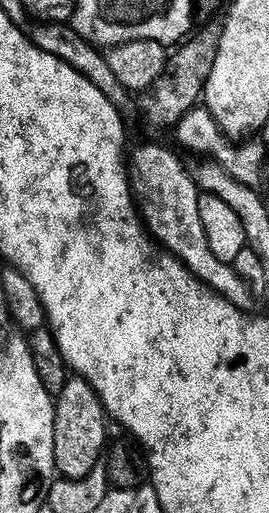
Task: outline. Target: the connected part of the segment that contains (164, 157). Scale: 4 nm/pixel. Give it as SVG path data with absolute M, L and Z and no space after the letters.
M144 144L133 156L131 153L127 169L134 203L142 217L143 227L152 239L164 251L172 253L177 260L183 262L201 284L213 288L235 308L251 309L252 292L248 289L247 282L235 272L237 269L233 265L219 260L206 242L198 214L198 202L202 193L196 187L193 173L187 172L171 150L160 144Z

